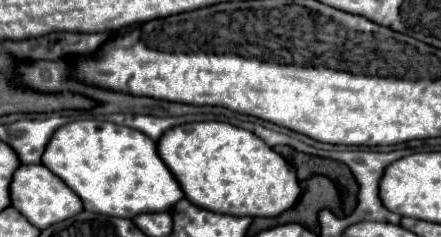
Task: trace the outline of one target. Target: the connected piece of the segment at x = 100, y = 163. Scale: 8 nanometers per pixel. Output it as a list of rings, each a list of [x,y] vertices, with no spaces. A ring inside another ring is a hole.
[[[76,120],[58,128],[58,132],[54,132],[50,144],[42,154],[42,164],[48,170],[52,170],[58,178],[62,178],[82,198],[84,208],[88,212],[134,218],[146,212],[170,210],[178,200],[184,198],[184,192],[176,182],[174,174],[166,168],[166,164],[158,156],[158,144],[138,130],[132,130],[128,126],[118,126],[112,122]]]

